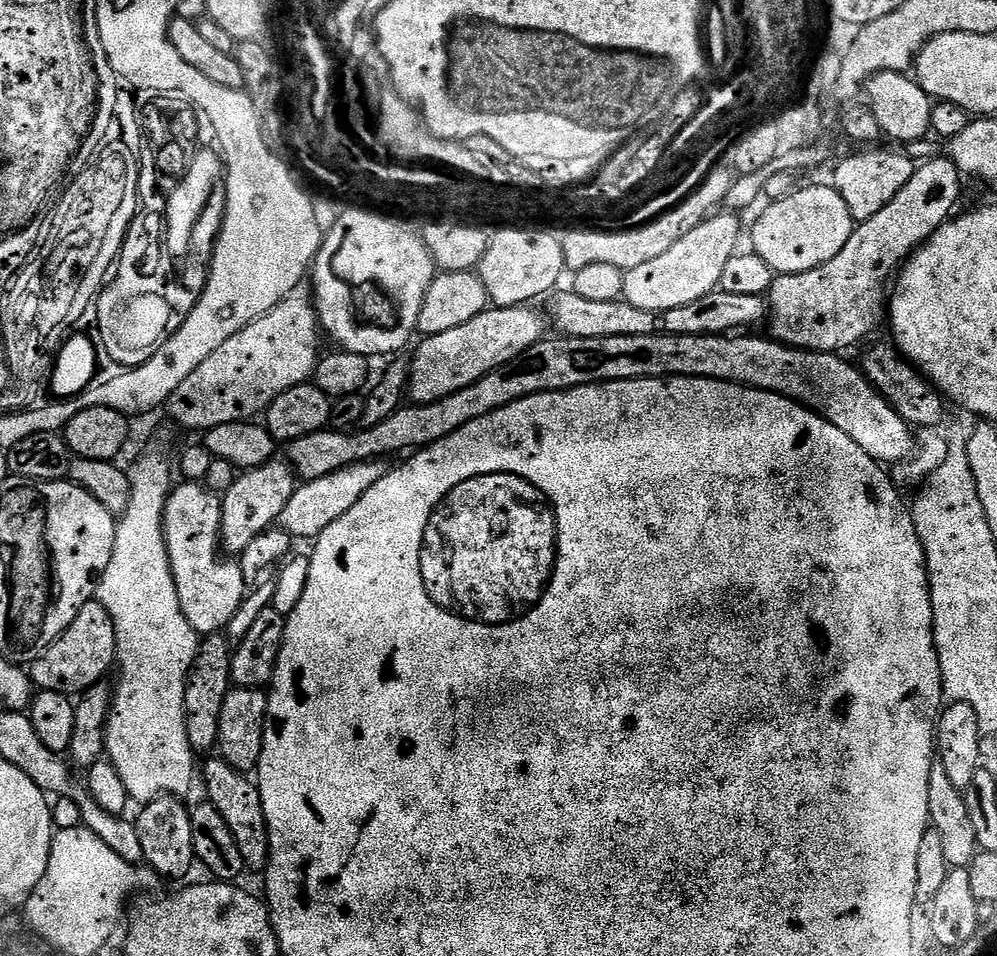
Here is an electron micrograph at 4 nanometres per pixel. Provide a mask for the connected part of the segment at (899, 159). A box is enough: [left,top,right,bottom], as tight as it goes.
[830,146,917,222]

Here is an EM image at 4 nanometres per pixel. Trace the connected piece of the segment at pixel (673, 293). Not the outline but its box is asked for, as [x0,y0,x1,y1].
[622,214,740,310]

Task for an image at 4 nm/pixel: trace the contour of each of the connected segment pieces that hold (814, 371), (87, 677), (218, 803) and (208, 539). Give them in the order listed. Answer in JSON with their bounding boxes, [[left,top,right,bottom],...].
[[287,334,918,481],[30,598,117,698],[204,758,270,869],[164,483,246,638]]

